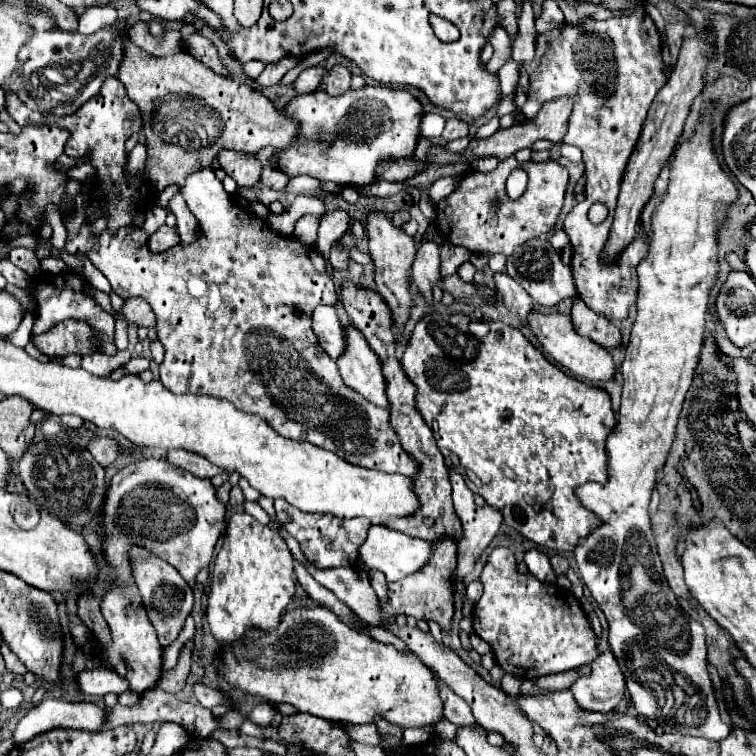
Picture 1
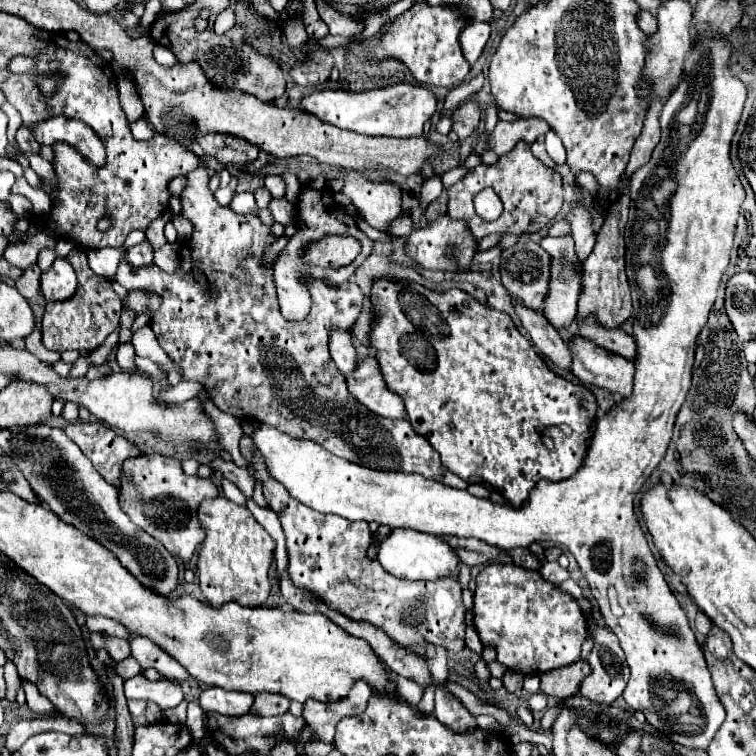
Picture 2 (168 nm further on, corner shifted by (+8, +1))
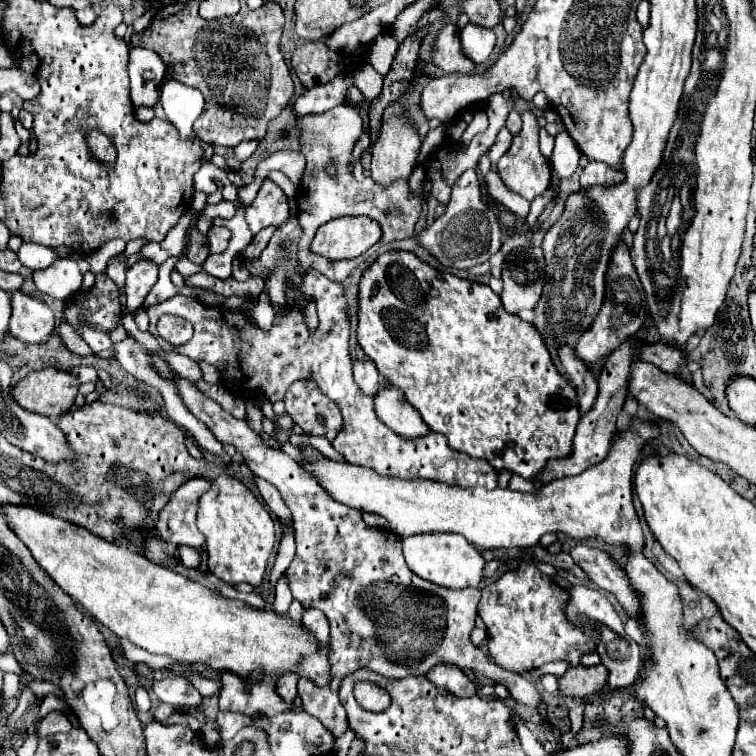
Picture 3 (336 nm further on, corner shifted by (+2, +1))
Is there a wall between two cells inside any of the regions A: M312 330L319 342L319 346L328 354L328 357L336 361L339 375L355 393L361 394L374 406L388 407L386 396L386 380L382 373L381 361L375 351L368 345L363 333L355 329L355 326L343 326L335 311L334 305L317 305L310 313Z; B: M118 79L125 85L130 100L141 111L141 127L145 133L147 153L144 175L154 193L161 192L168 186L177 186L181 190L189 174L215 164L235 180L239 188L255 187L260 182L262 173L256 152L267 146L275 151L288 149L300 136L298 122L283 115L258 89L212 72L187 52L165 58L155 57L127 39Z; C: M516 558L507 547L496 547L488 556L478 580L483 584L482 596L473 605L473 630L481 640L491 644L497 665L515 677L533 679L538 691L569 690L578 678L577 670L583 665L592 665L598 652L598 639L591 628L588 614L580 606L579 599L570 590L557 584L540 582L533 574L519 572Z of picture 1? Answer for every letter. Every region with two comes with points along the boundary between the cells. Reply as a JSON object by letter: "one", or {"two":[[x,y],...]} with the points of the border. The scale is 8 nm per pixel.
{"A":{"two":[[344,327],[345,344],[336,361]]},"B":{"two":[[255,155],[253,153],[222,149],[216,156],[216,163]]},"C":{"two":[[577,668],[574,667],[561,672],[536,676],[533,679]]}}

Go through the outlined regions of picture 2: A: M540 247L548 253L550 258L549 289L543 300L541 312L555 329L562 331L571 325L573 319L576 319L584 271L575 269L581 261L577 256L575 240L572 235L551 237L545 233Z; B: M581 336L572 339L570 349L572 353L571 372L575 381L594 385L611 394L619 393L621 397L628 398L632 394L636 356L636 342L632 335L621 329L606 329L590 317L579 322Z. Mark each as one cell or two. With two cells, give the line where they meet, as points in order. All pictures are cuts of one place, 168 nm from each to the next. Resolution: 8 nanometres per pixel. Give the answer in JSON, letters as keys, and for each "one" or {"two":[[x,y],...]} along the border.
{"A":"one","B":{"two":[[581,336],[592,340],[603,348],[633,360]]}}

